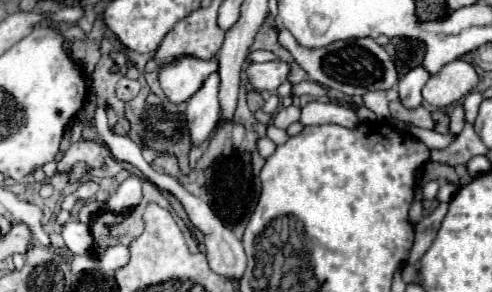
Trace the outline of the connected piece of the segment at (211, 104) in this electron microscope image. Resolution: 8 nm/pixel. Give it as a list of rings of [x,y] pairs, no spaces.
[[[212,72],[204,80],[202,88],[188,100],[184,120],[190,130],[192,144],[200,144],[206,138],[210,138],[212,130],[216,128],[216,124],[220,120],[218,90],[220,90],[220,76],[218,76],[218,72]]]

